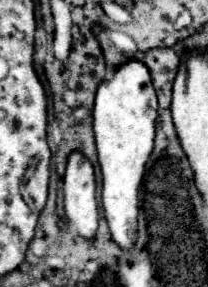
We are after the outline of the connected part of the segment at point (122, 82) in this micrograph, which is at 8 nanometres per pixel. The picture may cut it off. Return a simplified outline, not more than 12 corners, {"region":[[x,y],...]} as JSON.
{"region":[[139,60],[97,88],[93,130],[113,240],[137,240],[157,94]]}

